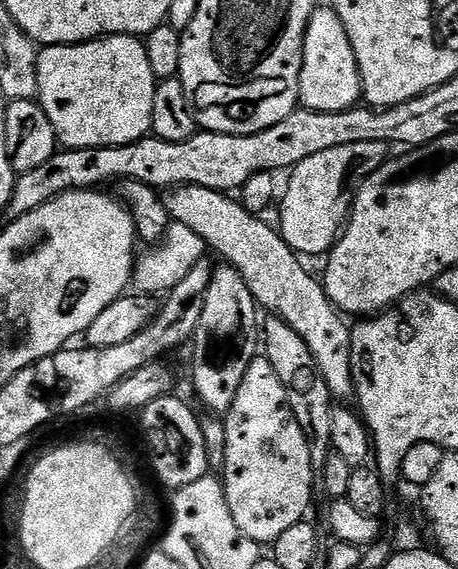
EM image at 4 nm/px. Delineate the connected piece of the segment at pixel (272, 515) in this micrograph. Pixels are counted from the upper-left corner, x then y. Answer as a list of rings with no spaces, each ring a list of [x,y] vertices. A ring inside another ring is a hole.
[[[257,358],[250,362],[242,378],[242,386],[238,386],[232,408],[226,413],[224,424],[226,454],[222,483],[228,493],[230,514],[234,514],[234,522],[238,522],[238,530],[242,530],[246,538],[261,546],[271,546],[289,526],[294,526],[309,515],[314,469],[306,434],[302,434],[302,426],[298,426],[294,418],[294,410],[290,410],[286,390],[282,390],[282,381],[278,374],[274,374],[274,366],[270,366],[268,360]]]

